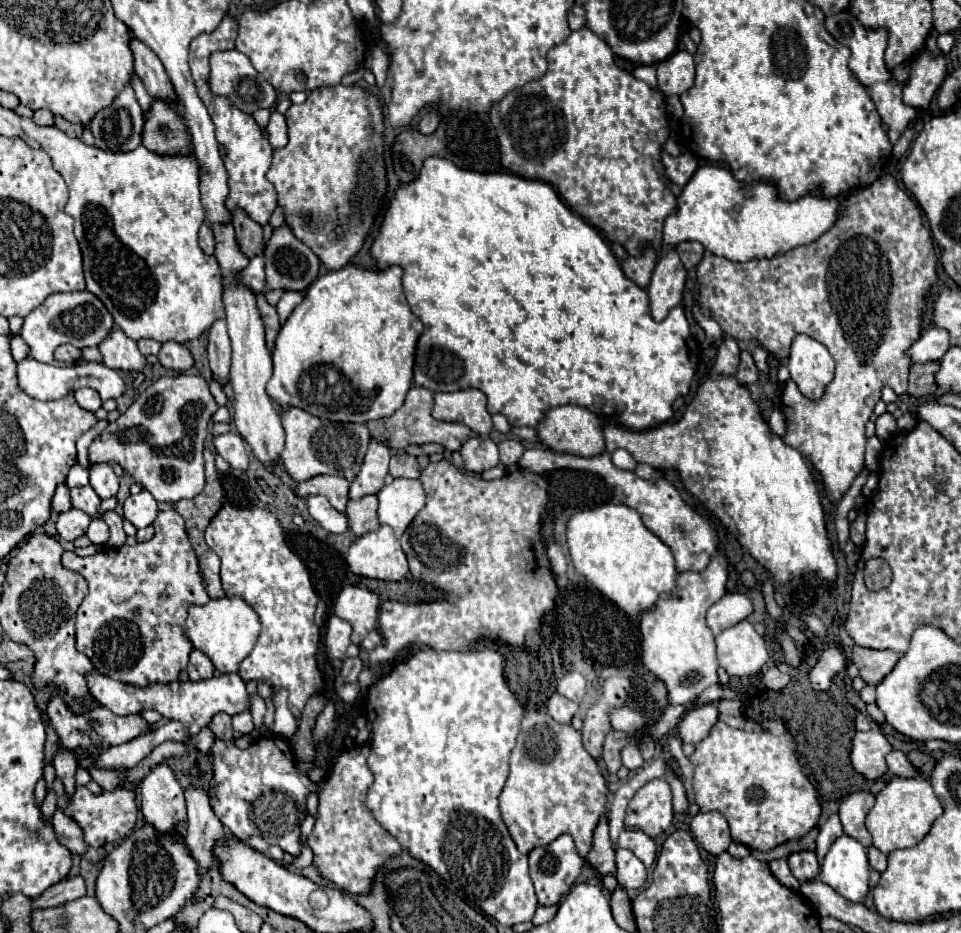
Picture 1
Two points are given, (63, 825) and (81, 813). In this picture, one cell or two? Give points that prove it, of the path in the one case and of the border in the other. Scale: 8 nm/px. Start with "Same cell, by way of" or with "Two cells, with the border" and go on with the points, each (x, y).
Two cells, with the border (63, 806), (65, 814), (69, 818), (73, 818), (81, 827), (88, 847)

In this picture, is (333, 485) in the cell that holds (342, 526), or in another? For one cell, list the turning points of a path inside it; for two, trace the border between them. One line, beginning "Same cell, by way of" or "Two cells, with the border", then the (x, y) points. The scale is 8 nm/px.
Two cells, with the border (306, 499), (310, 498), (310, 495), (323, 495), (329, 500), (335, 510), (346, 513)

